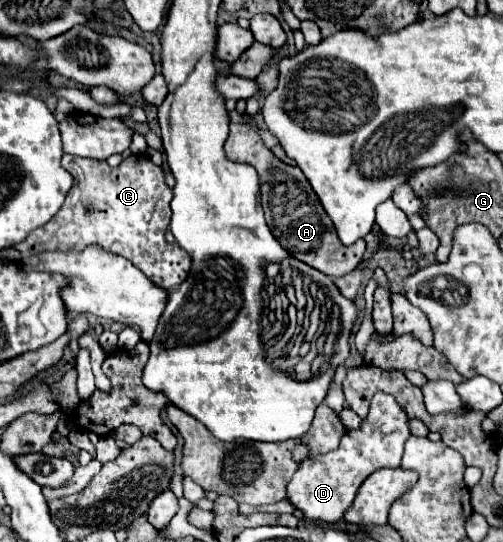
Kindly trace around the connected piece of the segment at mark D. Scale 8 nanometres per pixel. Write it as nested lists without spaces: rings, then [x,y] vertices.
[[[377,392],[371,400],[371,410],[369,410],[369,416],[361,422],[361,428],[357,430],[351,430],[343,436],[339,448],[323,454],[323,456],[313,456],[313,458],[305,458],[299,466],[299,470],[295,472],[295,476],[291,478],[289,486],[287,486],[287,500],[303,510],[305,518],[307,520],[321,520],[321,522],[327,522],[327,524],[333,524],[337,520],[343,518],[343,512],[351,506],[359,486],[363,484],[363,480],[373,474],[375,470],[379,468],[399,468],[401,466],[401,456],[403,456],[403,444],[407,442],[407,438],[411,436],[411,430],[409,430],[409,418],[407,414],[401,410],[401,406],[395,402],[393,396],[389,394],[383,394],[383,392]]]

